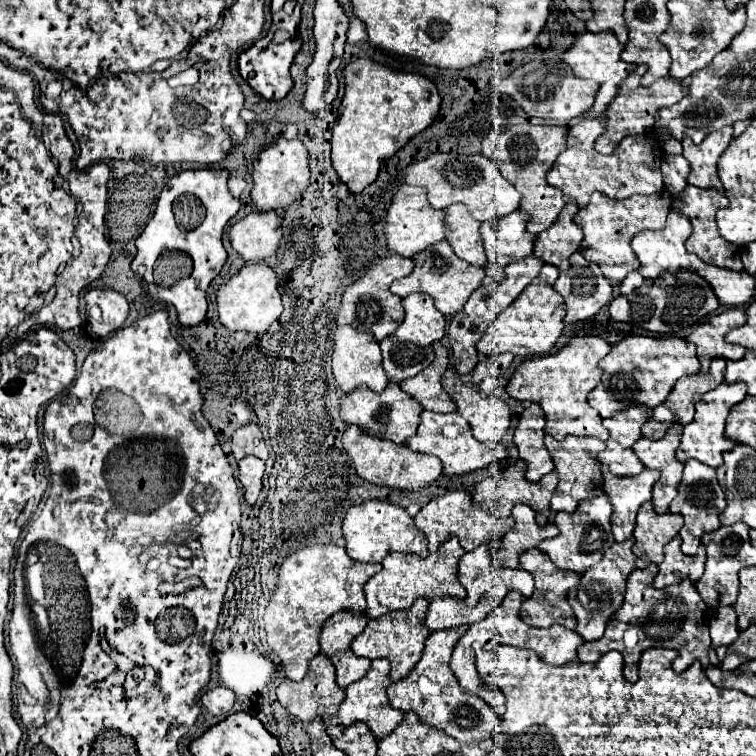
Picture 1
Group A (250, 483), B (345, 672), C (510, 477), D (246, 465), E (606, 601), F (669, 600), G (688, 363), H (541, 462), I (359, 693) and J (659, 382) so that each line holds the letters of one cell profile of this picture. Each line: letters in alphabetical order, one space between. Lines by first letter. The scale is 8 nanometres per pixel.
A D
B
C
E
F
G J
H
I

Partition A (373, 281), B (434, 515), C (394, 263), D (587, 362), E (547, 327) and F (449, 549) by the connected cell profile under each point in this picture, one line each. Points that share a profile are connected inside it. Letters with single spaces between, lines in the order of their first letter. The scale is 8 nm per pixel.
A C
B
D
E
F

